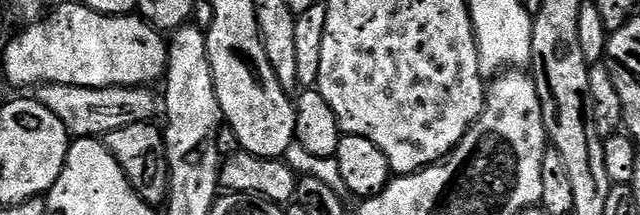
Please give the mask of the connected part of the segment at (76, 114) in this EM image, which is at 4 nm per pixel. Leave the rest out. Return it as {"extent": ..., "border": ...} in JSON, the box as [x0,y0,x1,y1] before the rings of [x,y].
{"extent":[35,84,159,138],"border":[[[43,84],[36,89],[35,98],[43,106],[47,106],[47,110],[51,110],[51,114],[55,114],[55,118],[59,118],[59,122],[63,122],[70,137],[92,136],[101,138],[123,126],[150,123],[156,112],[158,115],[159,100],[158,97],[156,100],[149,92],[152,91],[145,86],[139,88],[80,88],[79,86],[63,86],[62,84]]]}

